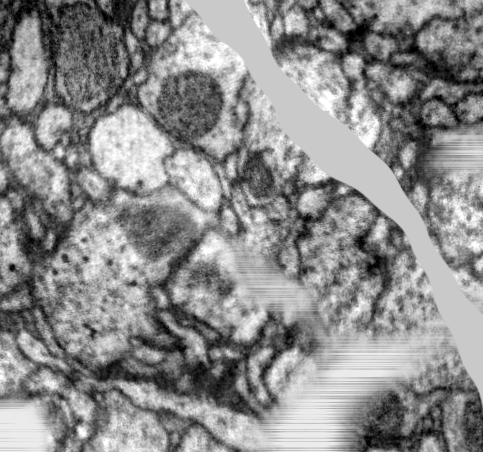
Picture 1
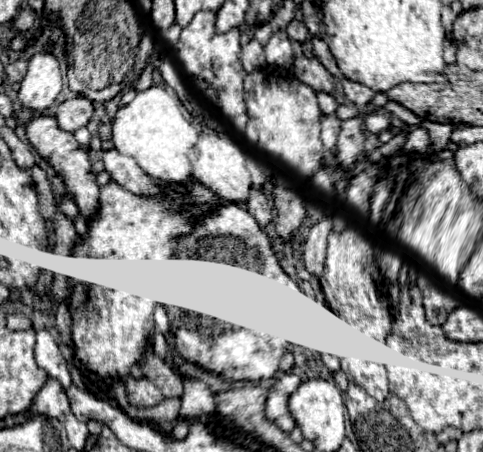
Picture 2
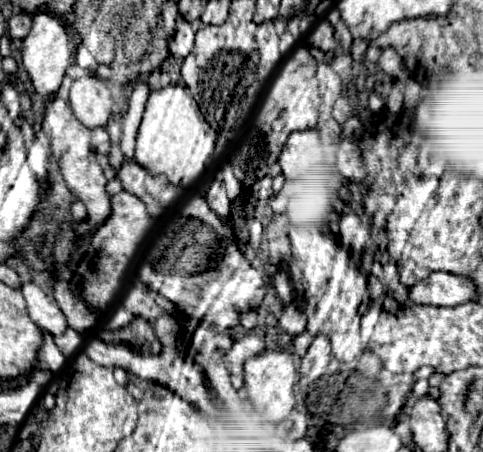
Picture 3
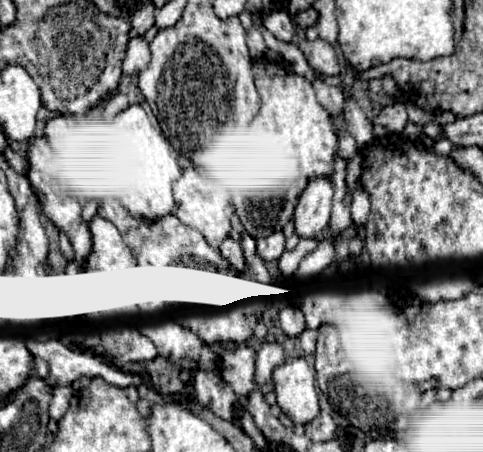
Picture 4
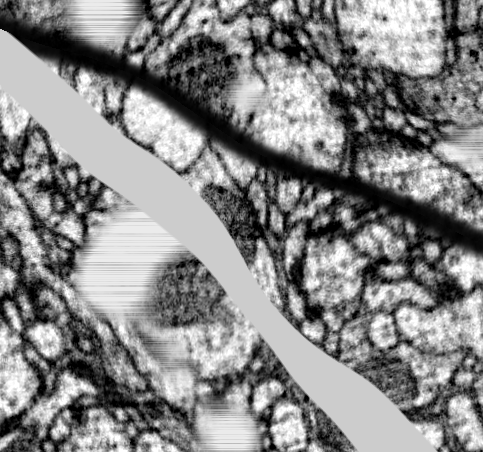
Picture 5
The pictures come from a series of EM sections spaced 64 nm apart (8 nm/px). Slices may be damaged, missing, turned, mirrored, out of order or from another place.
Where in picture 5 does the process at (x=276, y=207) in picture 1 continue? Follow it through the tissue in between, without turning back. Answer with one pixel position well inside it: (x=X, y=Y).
(x=287, y=195)

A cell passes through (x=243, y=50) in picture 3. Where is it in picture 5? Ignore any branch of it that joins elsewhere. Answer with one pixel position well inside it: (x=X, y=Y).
(x=205, y=76)

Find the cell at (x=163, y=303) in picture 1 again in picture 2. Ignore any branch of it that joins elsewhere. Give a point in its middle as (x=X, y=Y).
(x=161, y=320)

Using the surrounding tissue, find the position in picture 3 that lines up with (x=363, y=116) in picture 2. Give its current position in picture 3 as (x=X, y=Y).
(x=358, y=73)

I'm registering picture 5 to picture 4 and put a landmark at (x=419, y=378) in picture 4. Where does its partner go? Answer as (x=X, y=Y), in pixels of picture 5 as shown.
(x=449, y=352)

